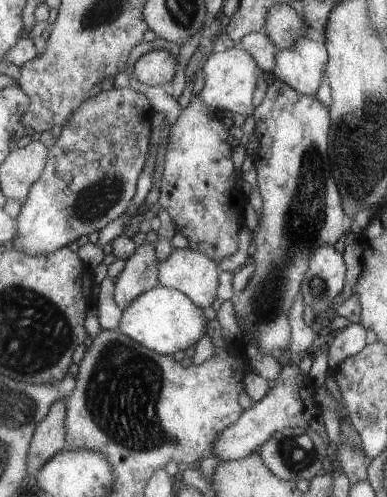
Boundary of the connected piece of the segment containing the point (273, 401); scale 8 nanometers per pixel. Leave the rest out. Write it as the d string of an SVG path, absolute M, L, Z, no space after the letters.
M290 364L282 367L280 374L275 379L274 387L268 388L266 395L252 407L242 410L238 419L228 425L225 431L218 436L213 449L213 455L219 459L218 463L249 456L276 430L308 426L308 421L318 415L318 406L320 405L312 397L314 393L304 391L307 382L308 378L299 375L296 365Z

